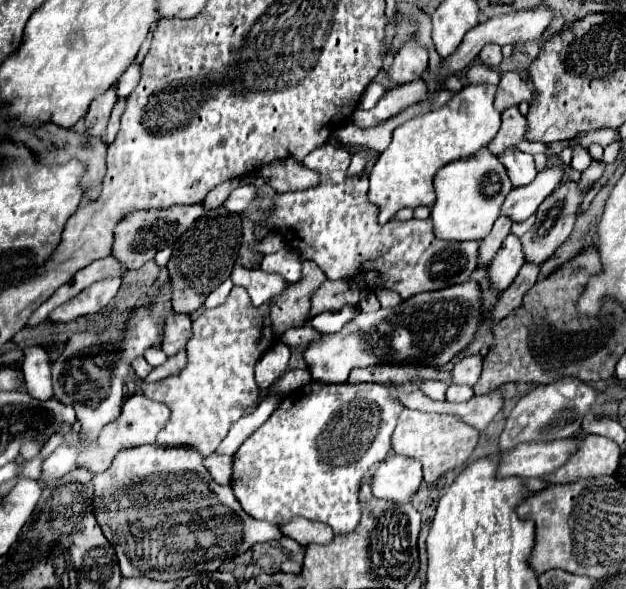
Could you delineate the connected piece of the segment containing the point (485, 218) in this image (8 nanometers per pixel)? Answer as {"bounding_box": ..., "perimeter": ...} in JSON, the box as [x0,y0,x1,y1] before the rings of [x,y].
{"bounding_box":[430,147,512,241],"perimeter":[[[484,147],[470,157],[444,165],[434,177],[434,189],[438,199],[430,217],[434,221],[436,237],[446,241],[480,241],[490,233],[494,221],[498,219],[500,205],[510,193],[512,183],[500,159]]]}

